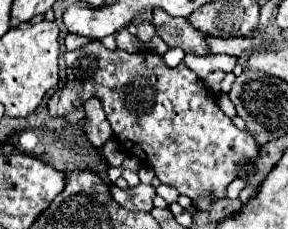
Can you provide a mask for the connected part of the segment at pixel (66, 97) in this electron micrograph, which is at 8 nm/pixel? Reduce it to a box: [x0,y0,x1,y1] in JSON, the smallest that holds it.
[47,40,259,200]

